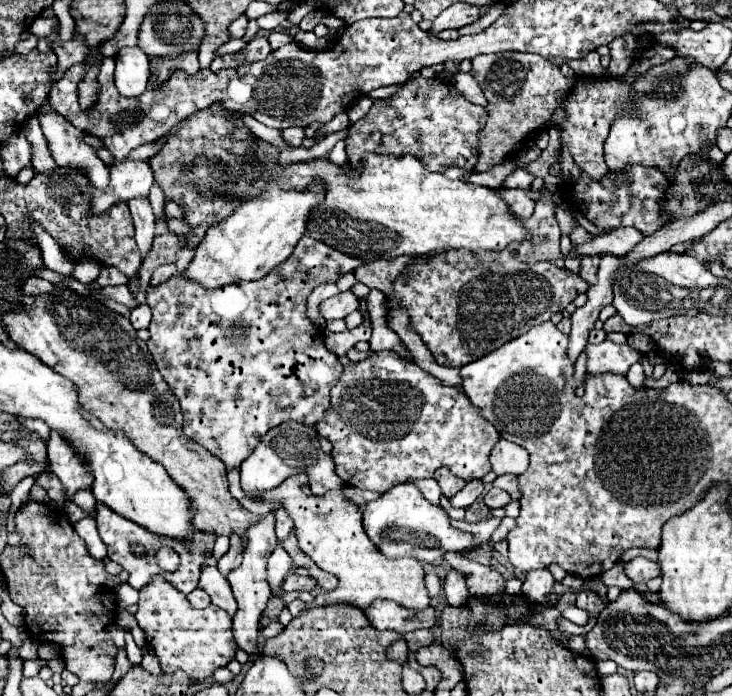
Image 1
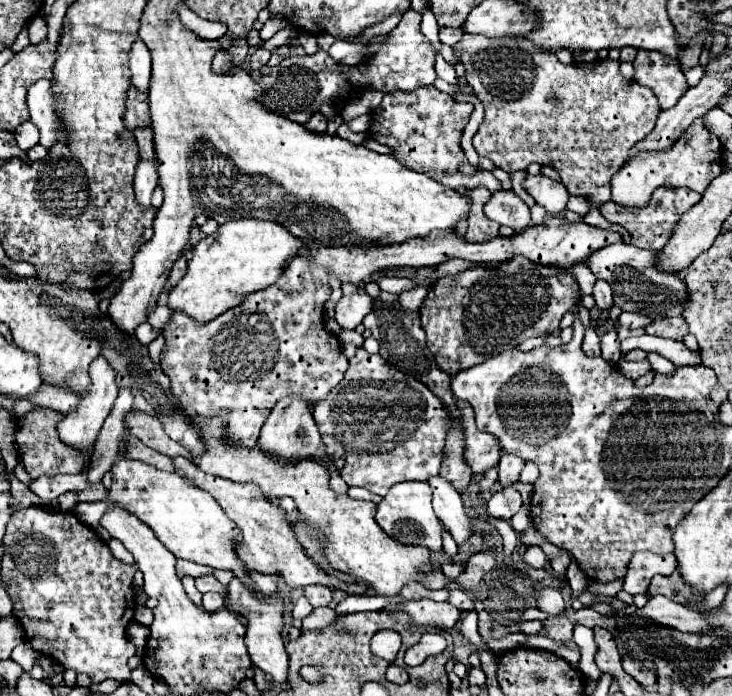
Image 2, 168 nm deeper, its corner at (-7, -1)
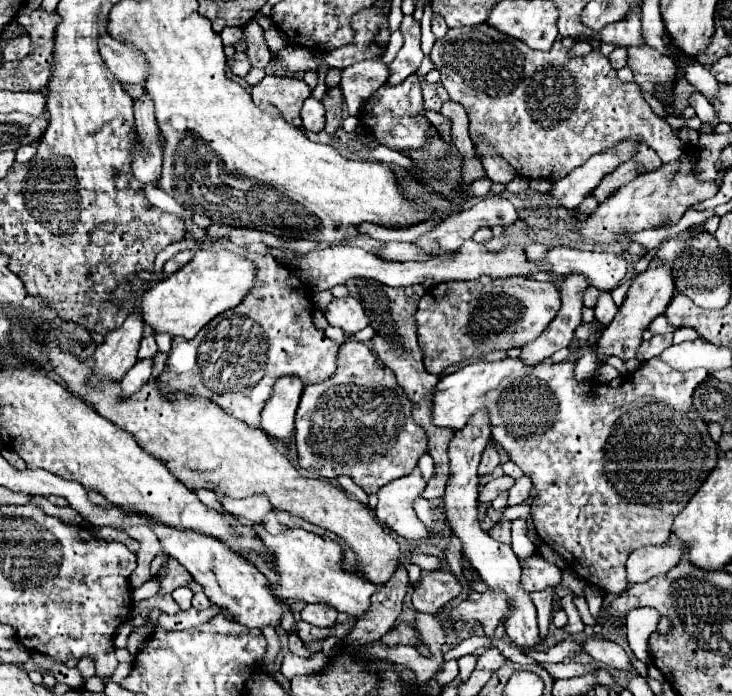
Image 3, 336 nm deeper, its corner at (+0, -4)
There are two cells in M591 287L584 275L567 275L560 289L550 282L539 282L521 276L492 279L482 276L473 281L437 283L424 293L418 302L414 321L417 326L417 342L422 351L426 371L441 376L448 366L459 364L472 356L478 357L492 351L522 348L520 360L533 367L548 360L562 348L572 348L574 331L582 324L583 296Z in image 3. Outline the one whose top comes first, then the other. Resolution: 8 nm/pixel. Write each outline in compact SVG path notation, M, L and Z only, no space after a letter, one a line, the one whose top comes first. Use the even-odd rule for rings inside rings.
M567 275L560 286L560 310L553 318L552 322L548 324L546 329L543 330L542 335L534 340L527 342L524 346L521 346L520 360L523 361L524 365L533 367L542 362L548 360L557 351L562 348L572 348L572 342L574 344L574 331L580 324L582 324L582 309L585 307L583 296L586 290L591 287L588 280L585 279L584 275Z
M521 276L437 283L418 302L414 321L426 371L441 376L448 366L492 351L521 348L542 332L560 310L558 287Z

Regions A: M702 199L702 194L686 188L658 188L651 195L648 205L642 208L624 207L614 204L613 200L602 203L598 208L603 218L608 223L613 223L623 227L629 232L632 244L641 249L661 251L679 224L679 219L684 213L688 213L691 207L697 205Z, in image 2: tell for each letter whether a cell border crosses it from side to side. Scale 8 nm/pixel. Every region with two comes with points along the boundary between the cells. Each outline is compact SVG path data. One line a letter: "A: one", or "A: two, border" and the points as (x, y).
A: one

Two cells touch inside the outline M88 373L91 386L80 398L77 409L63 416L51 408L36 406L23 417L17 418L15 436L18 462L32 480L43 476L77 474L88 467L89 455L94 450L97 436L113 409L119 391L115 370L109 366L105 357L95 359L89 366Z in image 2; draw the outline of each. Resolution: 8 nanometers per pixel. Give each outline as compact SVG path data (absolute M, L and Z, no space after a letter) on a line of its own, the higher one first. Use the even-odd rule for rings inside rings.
M99 356L89 366L88 373L91 378L90 389L80 398L77 409L67 412L63 419L60 419L56 425L61 442L69 448L91 455L94 450L94 445L97 442L100 430L104 425L115 400L118 397L119 388L116 385L115 370L106 361L105 357Z
M36 406L34 410L16 420L15 436L18 462L25 468L25 472L29 474L32 480L43 476L77 474L84 472L88 467L89 455L69 448L61 442L56 425L63 417L56 410Z

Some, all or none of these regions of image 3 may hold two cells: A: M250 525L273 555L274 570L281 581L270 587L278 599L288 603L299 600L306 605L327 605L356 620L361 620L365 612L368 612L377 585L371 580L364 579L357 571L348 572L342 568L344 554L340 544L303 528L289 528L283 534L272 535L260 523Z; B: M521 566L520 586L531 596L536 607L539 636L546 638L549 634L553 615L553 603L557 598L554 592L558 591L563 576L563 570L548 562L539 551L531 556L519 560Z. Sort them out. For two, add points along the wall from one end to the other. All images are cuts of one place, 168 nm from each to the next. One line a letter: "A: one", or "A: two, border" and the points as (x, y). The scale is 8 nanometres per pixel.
A: one
B: two, border (557, 588), (549, 586), (529, 593)

